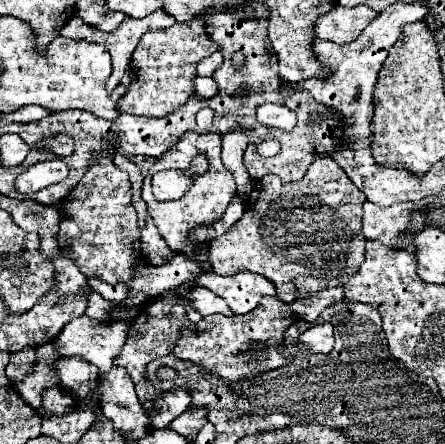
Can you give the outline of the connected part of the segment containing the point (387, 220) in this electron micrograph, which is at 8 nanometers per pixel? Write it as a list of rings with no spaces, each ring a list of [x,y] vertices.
[[[369,201],[363,203],[363,233],[367,239],[377,239],[395,247],[401,239],[401,213],[411,213],[411,203],[397,203],[381,209]]]

